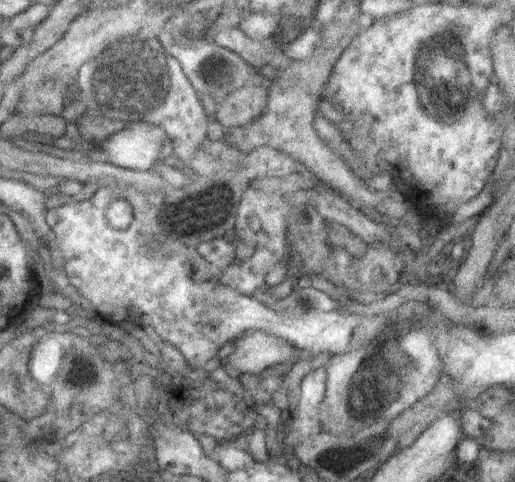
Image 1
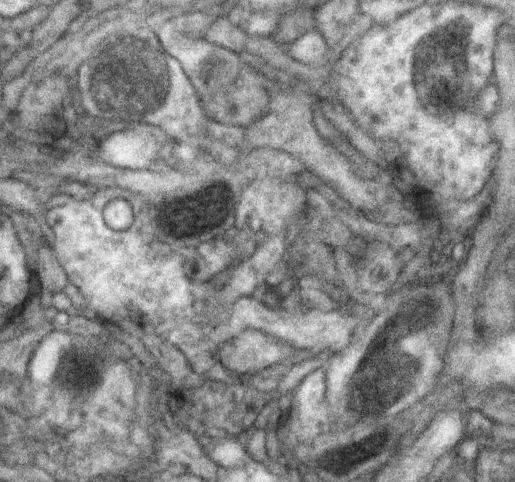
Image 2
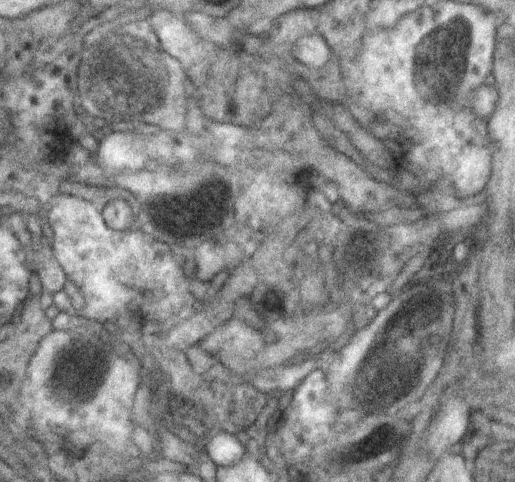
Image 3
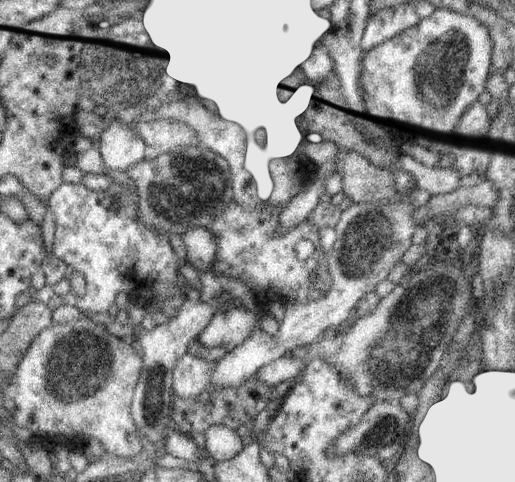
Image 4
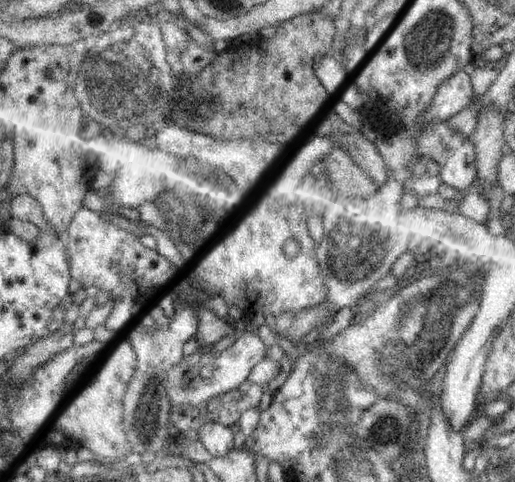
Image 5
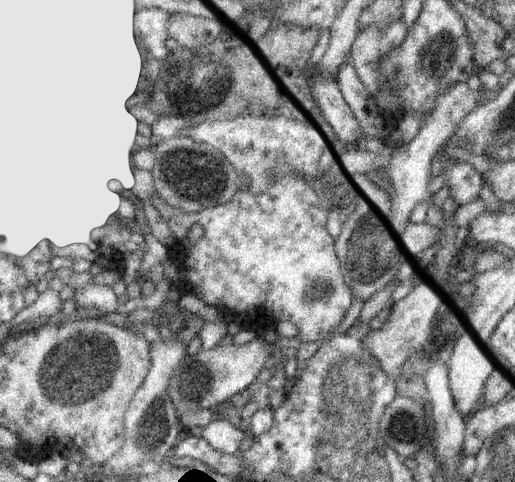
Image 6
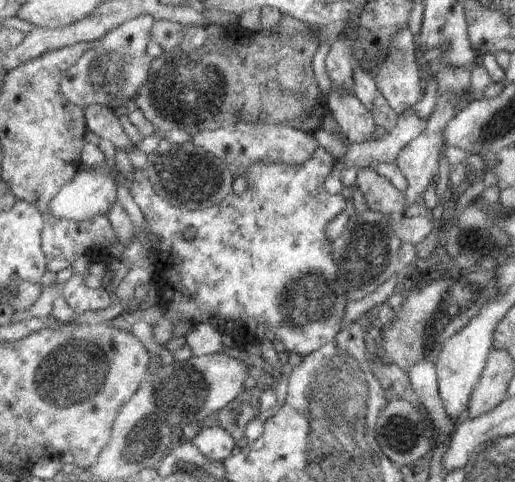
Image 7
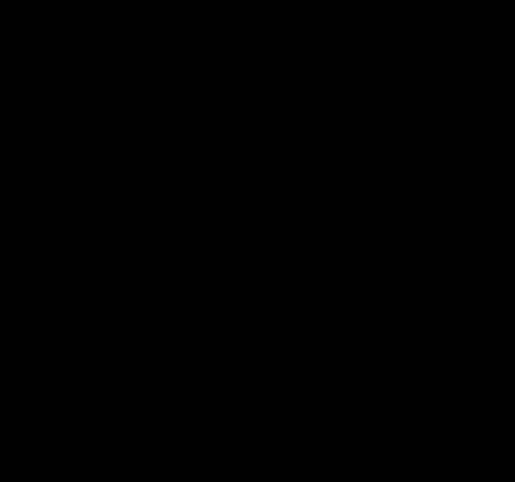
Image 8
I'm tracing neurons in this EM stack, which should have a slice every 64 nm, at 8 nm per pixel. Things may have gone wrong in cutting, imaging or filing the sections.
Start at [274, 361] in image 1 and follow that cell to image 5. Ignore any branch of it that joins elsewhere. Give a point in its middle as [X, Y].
[211, 330]

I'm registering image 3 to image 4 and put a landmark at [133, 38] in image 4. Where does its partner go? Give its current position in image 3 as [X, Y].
[135, 25]

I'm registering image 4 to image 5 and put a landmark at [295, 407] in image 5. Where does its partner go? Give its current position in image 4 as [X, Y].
[303, 410]

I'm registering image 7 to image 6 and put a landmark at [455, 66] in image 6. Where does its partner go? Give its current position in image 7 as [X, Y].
[462, 59]

